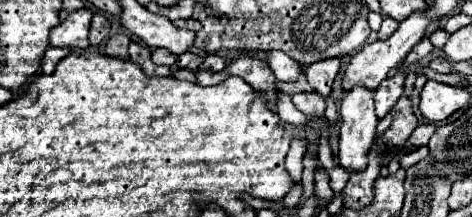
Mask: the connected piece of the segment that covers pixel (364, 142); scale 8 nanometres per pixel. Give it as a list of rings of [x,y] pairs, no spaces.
[[[359,86],[345,92],[339,114],[341,114],[339,166],[345,168],[347,172],[365,170],[367,154],[373,146],[377,126],[373,92]]]

